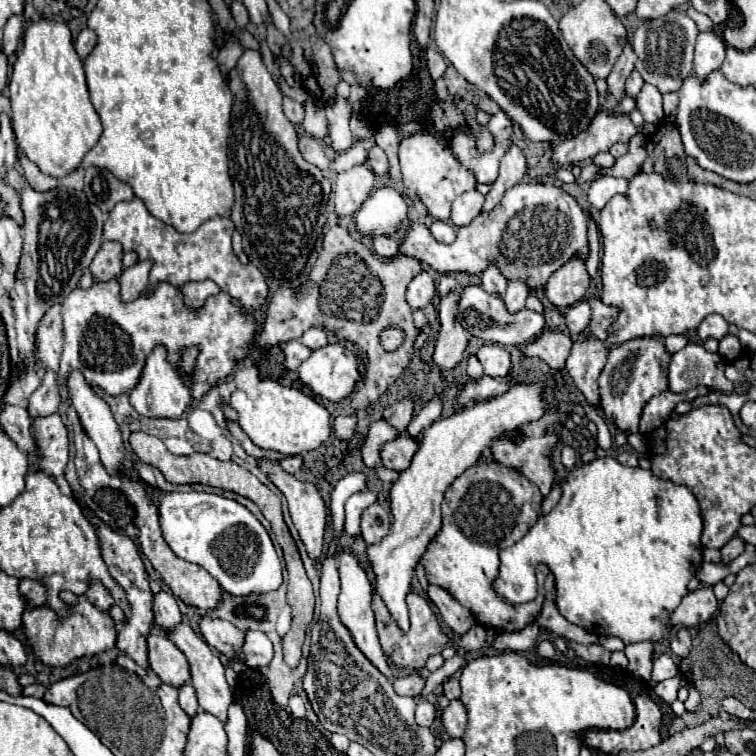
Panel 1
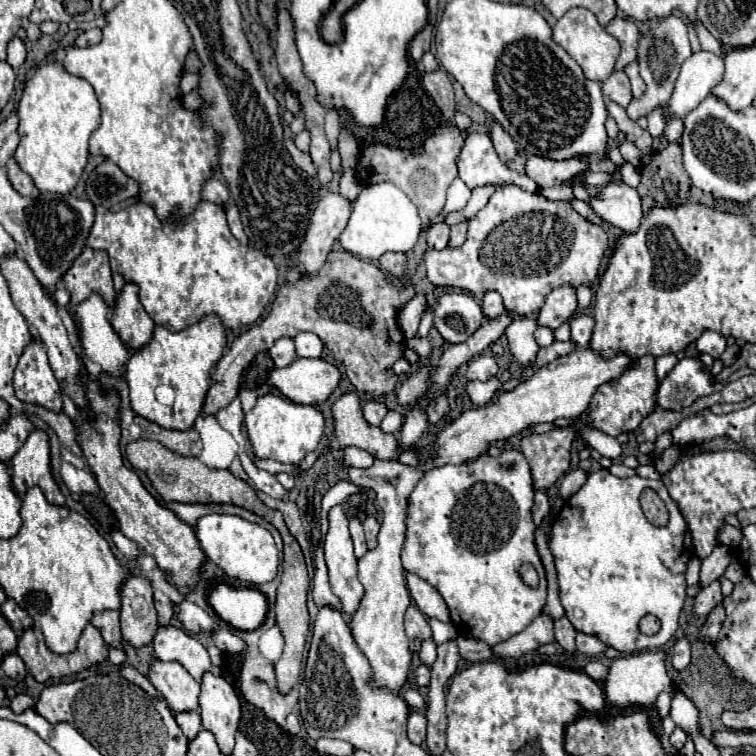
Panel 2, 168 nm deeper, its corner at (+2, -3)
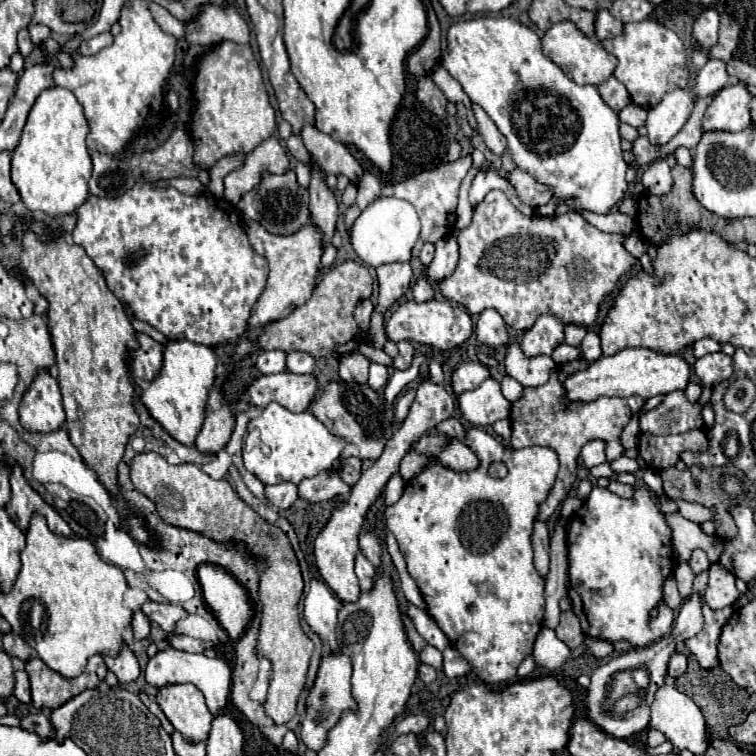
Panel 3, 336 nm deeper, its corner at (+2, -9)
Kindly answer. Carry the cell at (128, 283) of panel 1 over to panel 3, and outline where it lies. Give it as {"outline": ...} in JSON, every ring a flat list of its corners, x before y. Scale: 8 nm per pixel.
{"outline":[[138,333,138,343,140,349,132,351,130,355,130,369,134,377,140,377,144,381,152,381,160,375,162,367,162,345,150,339,144,333]]}

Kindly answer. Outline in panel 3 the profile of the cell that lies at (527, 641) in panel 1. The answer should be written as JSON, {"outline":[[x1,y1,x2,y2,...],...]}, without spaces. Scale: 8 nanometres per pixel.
{"outline":[[448,647,444,651,444,675,446,677,466,677,470,673,472,665,454,649,454,647]]}

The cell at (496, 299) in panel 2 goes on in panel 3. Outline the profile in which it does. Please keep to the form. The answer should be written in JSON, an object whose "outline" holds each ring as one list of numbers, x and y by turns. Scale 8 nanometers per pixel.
{"outline":[[484,309,480,313,480,317,476,321,474,333,476,333,478,343,490,347,492,351,498,351,500,347,506,347,508,345,508,339,510,339,504,319,494,309]]}

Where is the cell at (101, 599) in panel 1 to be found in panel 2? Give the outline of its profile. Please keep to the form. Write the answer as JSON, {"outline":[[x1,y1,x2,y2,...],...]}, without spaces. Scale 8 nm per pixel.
{"outline":[[118,611,96,613,96,617,92,617,92,625,100,629,100,633,108,645,124,649,124,643,120,637,120,615,118,615]]}

